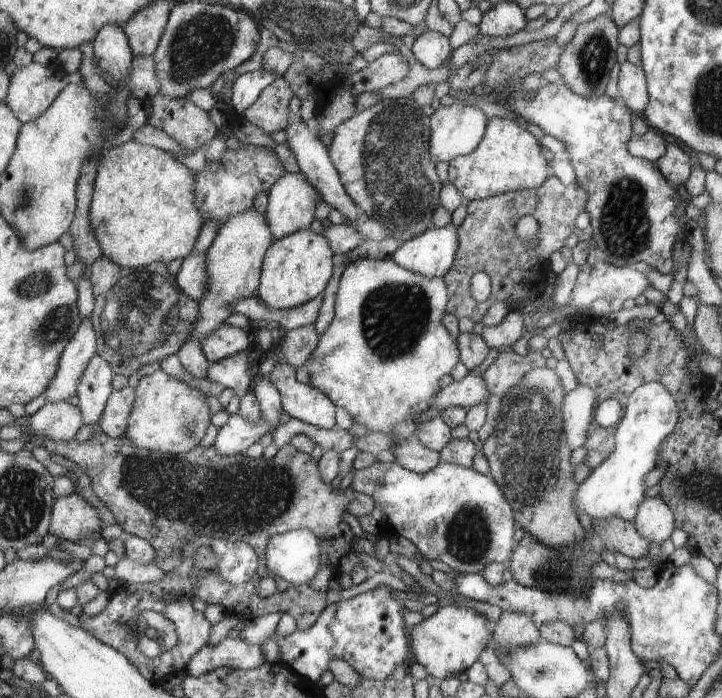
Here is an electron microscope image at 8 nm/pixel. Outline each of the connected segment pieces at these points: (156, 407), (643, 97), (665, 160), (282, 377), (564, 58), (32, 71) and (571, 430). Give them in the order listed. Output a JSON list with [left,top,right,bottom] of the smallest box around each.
[[124,370,214,454],[618,61,650,114],[656,141,693,188],[268,363,336,429],[556,16,620,98],[5,62,84,123],[562,386,601,451]]

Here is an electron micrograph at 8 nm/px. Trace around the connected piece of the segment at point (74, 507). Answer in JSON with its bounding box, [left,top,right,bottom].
[50,494,105,545]

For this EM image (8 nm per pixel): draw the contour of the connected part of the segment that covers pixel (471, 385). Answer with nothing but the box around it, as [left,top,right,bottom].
[430,370,488,412]

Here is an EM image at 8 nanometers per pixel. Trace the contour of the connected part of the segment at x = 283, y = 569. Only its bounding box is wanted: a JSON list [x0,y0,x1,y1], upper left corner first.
[266,528,322,586]

